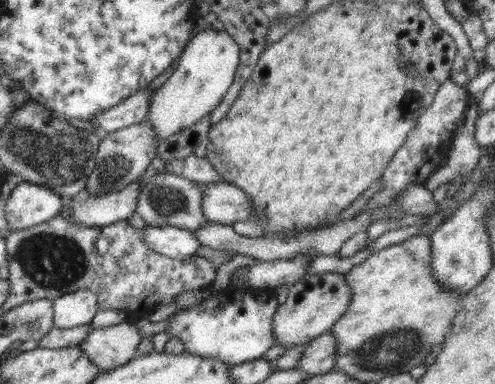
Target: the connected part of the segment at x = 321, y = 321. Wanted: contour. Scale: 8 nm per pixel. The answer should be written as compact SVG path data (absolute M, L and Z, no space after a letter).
M327 272L327 274L310 275L307 273L293 286L290 286L287 301L278 305L272 322L272 334L276 344L291 348L309 343L331 327L345 314L351 300L351 290L347 286L344 274Z

